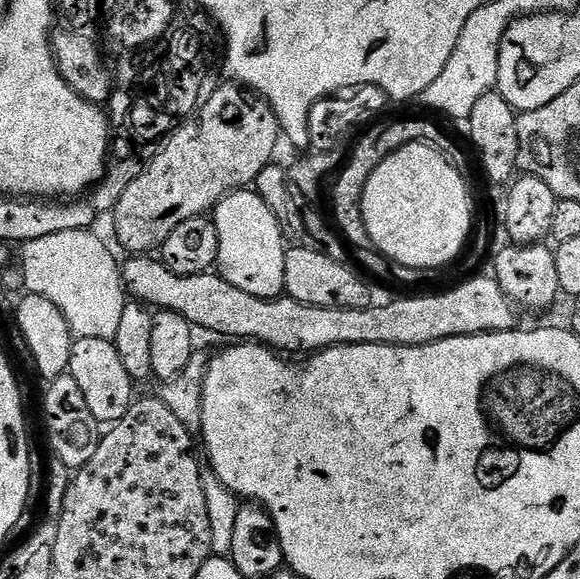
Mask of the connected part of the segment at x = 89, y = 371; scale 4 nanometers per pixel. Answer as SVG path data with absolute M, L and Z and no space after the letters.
M79 338L71 345L71 357L69 358L69 375L77 387L81 389L81 395L85 397L85 406L89 406L89 414L99 421L100 425L110 426L116 424L129 410L133 402L131 387L133 381L131 375L125 370L121 358L117 355L117 346L114 340L105 338Z

